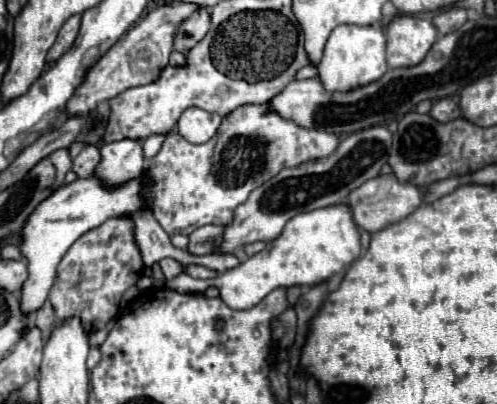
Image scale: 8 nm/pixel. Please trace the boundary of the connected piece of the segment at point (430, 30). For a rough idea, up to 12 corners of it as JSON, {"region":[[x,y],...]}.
{"region":[[398,16],[388,30],[388,66],[410,68],[438,38],[430,20]]}

